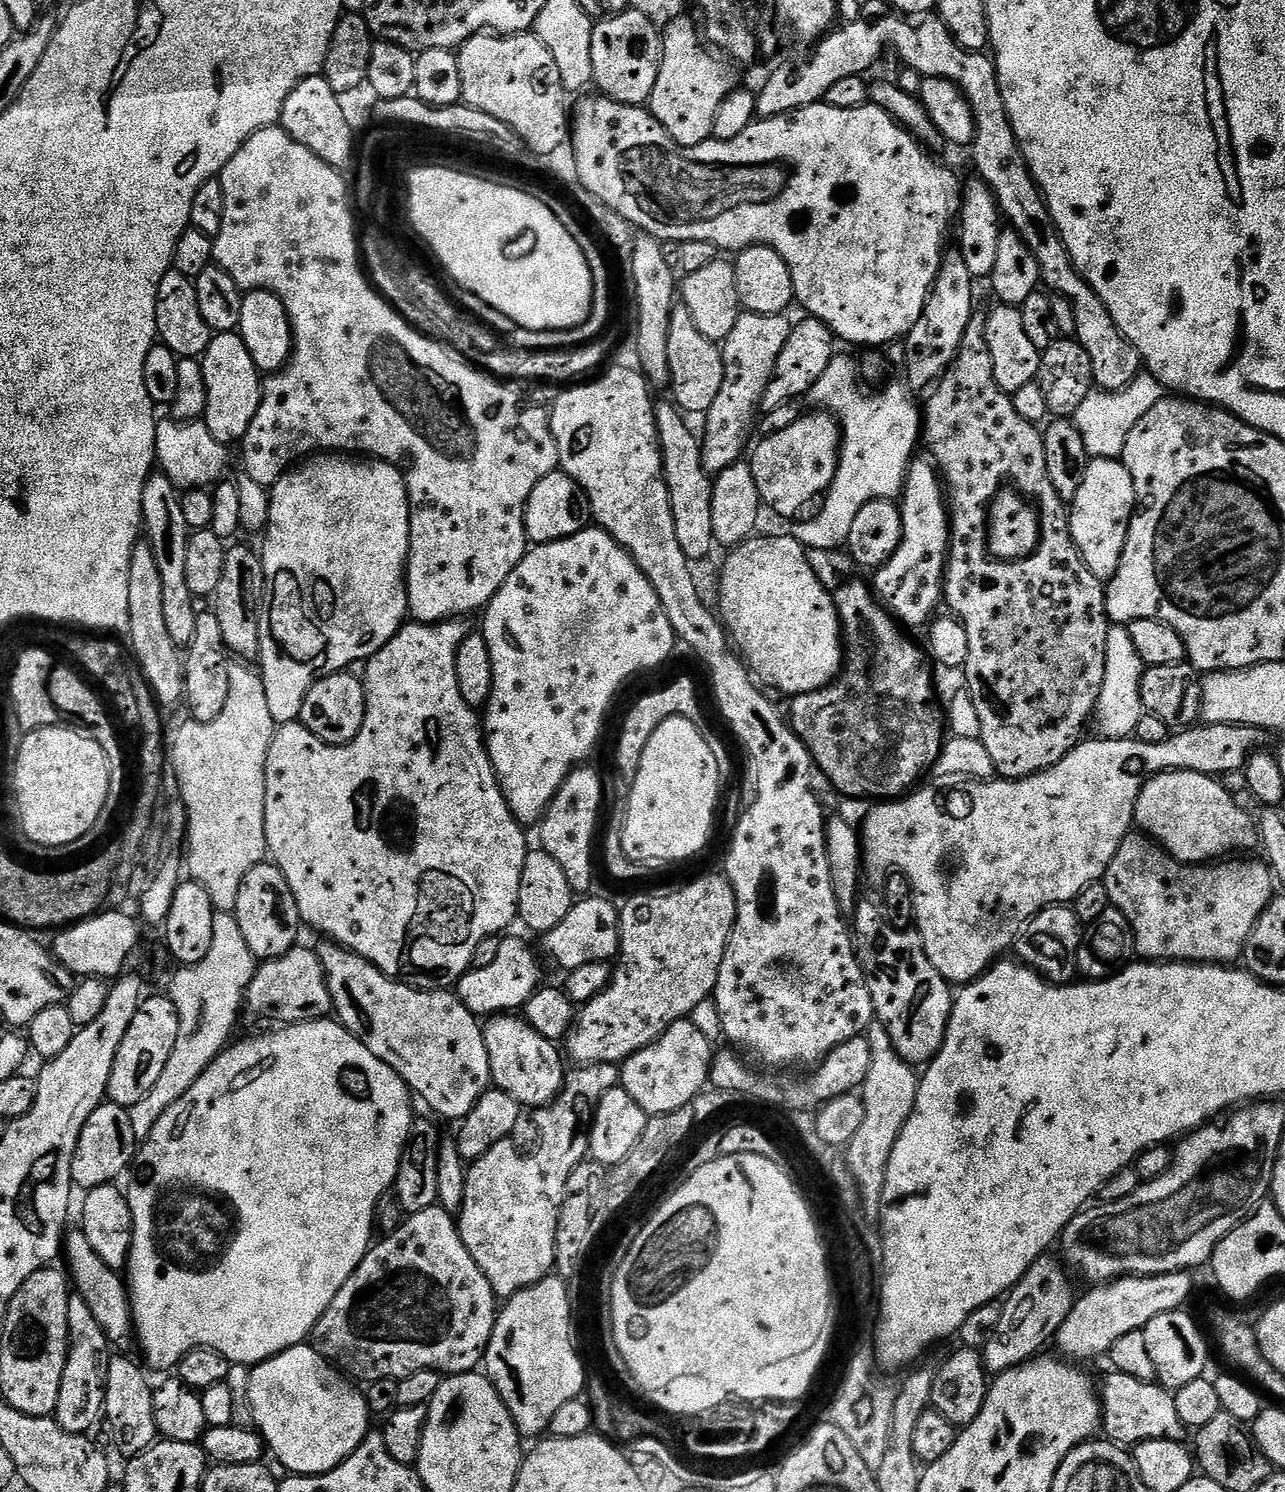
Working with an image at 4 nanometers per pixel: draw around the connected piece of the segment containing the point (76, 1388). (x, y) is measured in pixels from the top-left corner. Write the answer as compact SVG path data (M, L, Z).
M78 1294L70 1295L69 1317L68 1357L66 1358L66 1370L62 1370L62 1390L58 1390L58 1406L54 1419L67 1432L82 1436L91 1433L91 1428L99 1420L101 1423L104 1416L106 1378L114 1349L108 1343L98 1318L94 1318L94 1313L90 1310L86 1298Z

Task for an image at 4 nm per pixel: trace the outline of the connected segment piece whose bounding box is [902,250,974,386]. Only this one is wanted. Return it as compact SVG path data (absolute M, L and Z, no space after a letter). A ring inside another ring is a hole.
M945 251L944 262L941 264L934 286L926 298L922 318L918 318L918 322L914 322L914 326L902 340L902 345L904 344L904 372L908 375L906 380L909 385L935 385L943 376L944 371L954 362L954 358L962 346L962 334L966 334L966 326L970 326L974 315L974 309L972 309L972 284L974 284L974 277L970 274L970 269L966 267L966 262L962 259L960 251Z

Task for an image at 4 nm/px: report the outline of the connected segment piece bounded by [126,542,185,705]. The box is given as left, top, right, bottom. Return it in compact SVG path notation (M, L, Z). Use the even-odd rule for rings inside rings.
M137 542L130 558L130 616L126 632L132 639L132 652L140 663L143 679L148 681L152 695L161 705L176 704L185 699L184 662L181 649L166 630L162 603L162 573L154 562L152 548L147 542Z

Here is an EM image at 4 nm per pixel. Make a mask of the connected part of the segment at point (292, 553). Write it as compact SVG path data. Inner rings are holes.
M317 454L291 467L284 473L284 477L271 485L270 518L263 533L264 548L262 559L264 562L264 590L266 603L264 611L260 613L260 655L258 657L258 671L264 677L266 686L266 703L270 705L270 718L274 718L277 726L290 724L300 719L299 707L288 708L288 703L299 702L306 698L310 686L316 680L322 679L335 672L351 669L354 662L367 660L382 650L390 638L399 632L406 623L408 610L408 585L406 573L408 570L408 543L410 542L410 510L408 509L408 487L404 481L404 474L393 464L375 458L353 458L348 454Z

